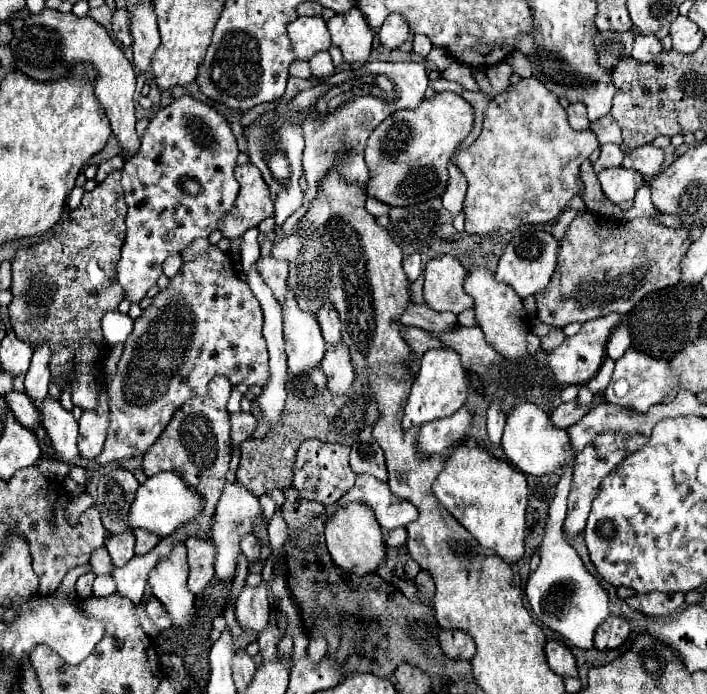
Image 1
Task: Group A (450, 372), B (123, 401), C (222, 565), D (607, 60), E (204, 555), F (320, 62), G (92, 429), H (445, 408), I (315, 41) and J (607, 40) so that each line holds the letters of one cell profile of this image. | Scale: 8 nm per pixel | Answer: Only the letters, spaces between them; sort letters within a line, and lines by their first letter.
A H
B
C
D J
E
F
G
I

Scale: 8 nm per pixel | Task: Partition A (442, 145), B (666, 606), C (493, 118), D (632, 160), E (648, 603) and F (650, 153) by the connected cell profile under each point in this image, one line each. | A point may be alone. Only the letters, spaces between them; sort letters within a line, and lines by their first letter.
A
B E
C
D F

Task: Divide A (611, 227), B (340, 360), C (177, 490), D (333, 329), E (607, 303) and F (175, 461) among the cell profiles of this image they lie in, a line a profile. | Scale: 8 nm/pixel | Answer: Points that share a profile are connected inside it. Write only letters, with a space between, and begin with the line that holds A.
A E
B
C
D
F

